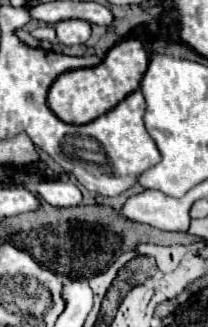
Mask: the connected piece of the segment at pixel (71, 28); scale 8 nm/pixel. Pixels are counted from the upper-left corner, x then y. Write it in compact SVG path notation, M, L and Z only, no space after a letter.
M66 19L56 25L58 43L64 43L64 45L86 43L90 37L90 31L92 31L90 23L82 21L82 19Z

